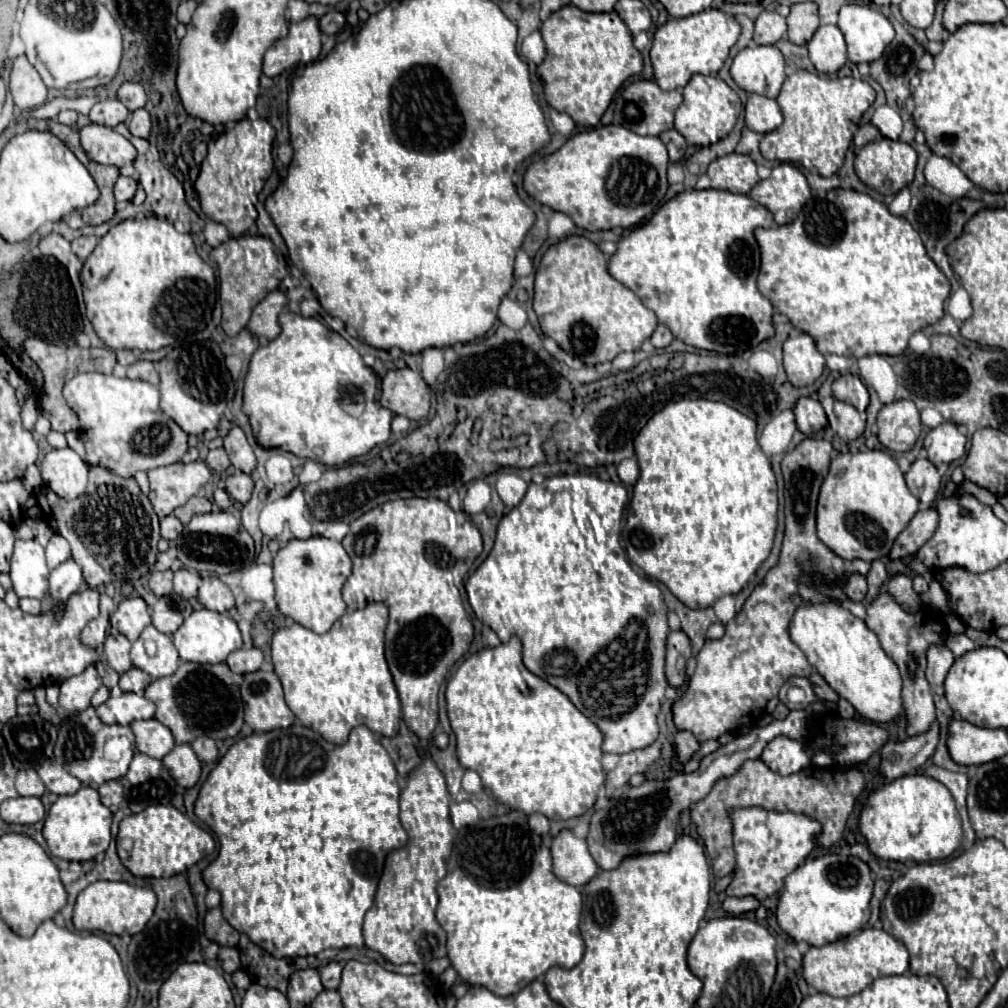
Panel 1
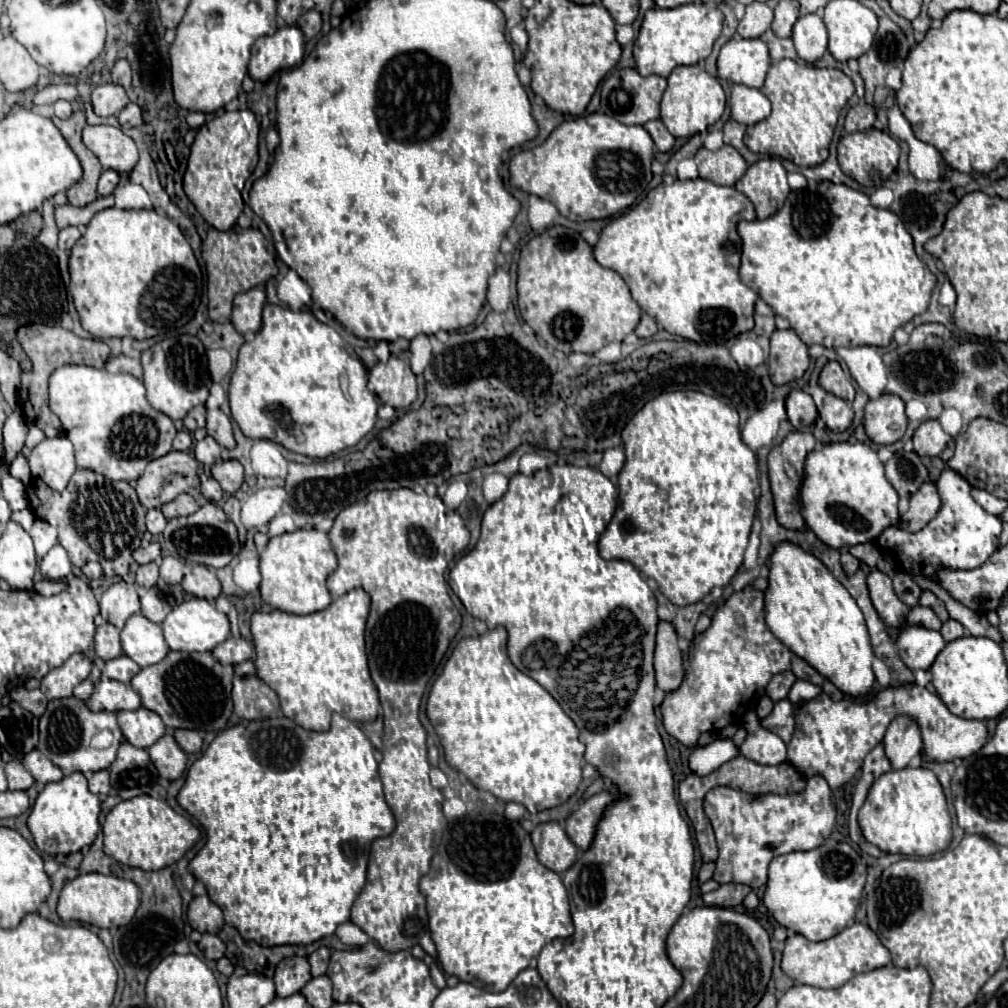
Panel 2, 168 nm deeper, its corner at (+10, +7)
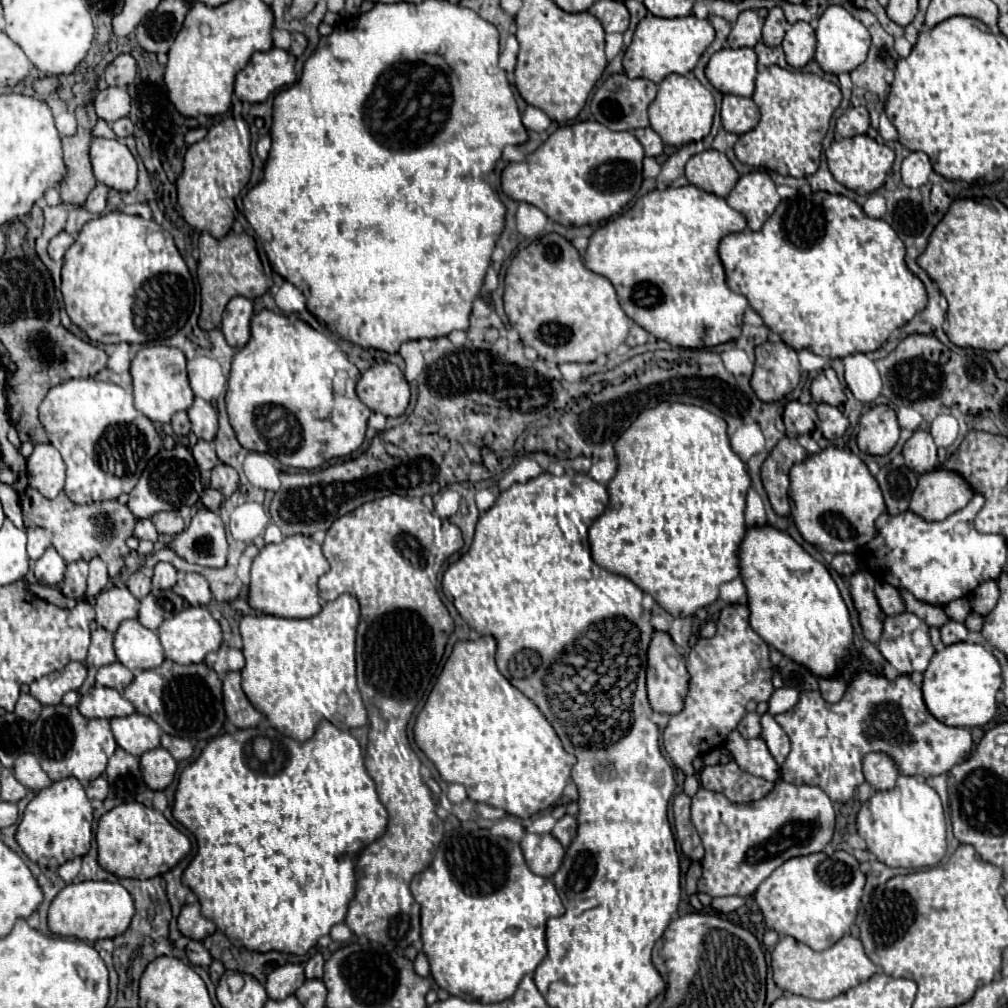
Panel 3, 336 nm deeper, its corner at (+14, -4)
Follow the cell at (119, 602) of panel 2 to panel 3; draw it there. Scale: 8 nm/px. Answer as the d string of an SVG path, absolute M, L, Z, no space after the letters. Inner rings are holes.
M126 587L104 589L96 597L96 623L110 633L116 633L118 625L138 615L138 599Z

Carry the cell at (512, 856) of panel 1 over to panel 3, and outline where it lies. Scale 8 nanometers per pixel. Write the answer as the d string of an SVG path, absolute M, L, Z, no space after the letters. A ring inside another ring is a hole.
M458 827L458 829L450 831L442 839L432 865L412 879L410 891L412 891L414 899L420 903L422 951L426 953L426 957L430 961L430 971L432 971L434 981L438 983L440 989L446 989L450 995L468 995L468 997L472 997L472 999L476 999L480 1003L500 1003L500 1001L504 1001L504 999L514 995L514 991L516 991L518 983L522 981L522 977L528 975L528 973L534 973L536 965L546 957L546 921L550 917L564 915L564 905L562 905L562 899L560 899L552 879L534 875L528 869L520 845L510 841L510 839L506 839L506 837L496 837L488 829L480 829L480 827Z

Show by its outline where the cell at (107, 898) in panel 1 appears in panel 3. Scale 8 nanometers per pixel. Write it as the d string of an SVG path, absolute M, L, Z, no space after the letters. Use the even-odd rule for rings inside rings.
M82 881L66 885L52 901L48 911L48 927L62 937L78 937L82 941L114 939L126 931L134 917L134 899L120 883Z

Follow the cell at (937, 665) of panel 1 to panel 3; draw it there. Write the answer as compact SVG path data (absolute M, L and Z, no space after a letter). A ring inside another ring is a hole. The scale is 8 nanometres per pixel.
M914 613L888 617L878 647L900 675L912 675L914 671L924 673L936 653L930 643L928 625Z

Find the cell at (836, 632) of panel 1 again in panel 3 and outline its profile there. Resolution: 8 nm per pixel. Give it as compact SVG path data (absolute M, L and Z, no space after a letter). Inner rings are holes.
M768 525L748 529L740 545L740 575L748 589L750 625L770 647L788 659L794 659L794 663L810 667L810 671L814 671L818 677L834 677L844 669L846 663L852 661L850 649L854 643L854 629L848 607L828 569L814 561L788 533Z

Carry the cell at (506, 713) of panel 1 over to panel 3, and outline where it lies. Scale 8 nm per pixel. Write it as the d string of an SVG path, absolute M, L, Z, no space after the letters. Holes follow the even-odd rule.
M486 635L486 637L480 637L476 641L458 641L454 645L454 651L452 655L448 657L424 709L418 713L416 717L416 725L414 725L414 739L418 743L418 747L426 753L426 757L436 765L440 777L446 781L446 783L460 783L466 787L466 793L472 801L482 801L482 803L488 803L492 807L500 807L504 809L506 813L514 815L514 817L520 817L520 819L530 819L534 813L546 809L546 807L552 807L558 803L558 799L562 797L562 791L564 787L570 783L570 771L576 763L576 759L564 751L562 747L562 741L558 739L554 727L548 723L548 719L540 713L540 709L534 705L534 701L530 701L522 691L518 691L514 685L510 685L510 681L498 671L496 667L496 661L494 661L494 655L496 655L496 639Z

